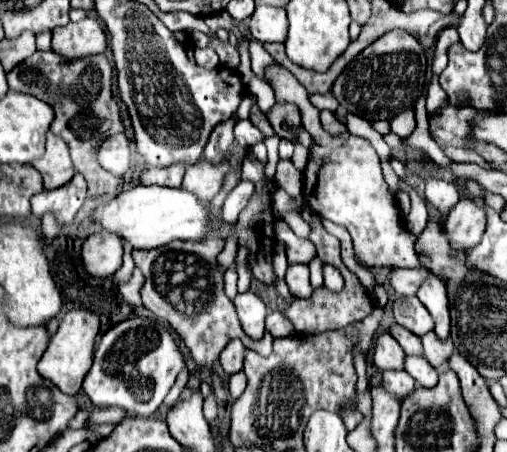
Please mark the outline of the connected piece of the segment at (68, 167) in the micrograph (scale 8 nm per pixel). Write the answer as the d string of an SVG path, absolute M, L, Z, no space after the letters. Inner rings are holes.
M48 132L44 156L34 160L32 166L42 174L46 190L54 190L54 188L64 186L76 174L74 164L70 160L68 144L60 136L56 136L52 132Z

